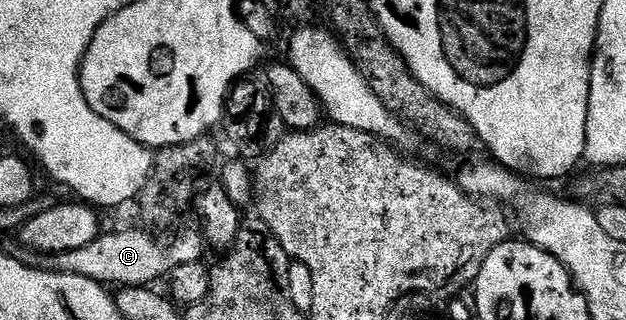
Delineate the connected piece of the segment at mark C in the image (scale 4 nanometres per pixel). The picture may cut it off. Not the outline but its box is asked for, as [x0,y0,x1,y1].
[20,230,204,287]

